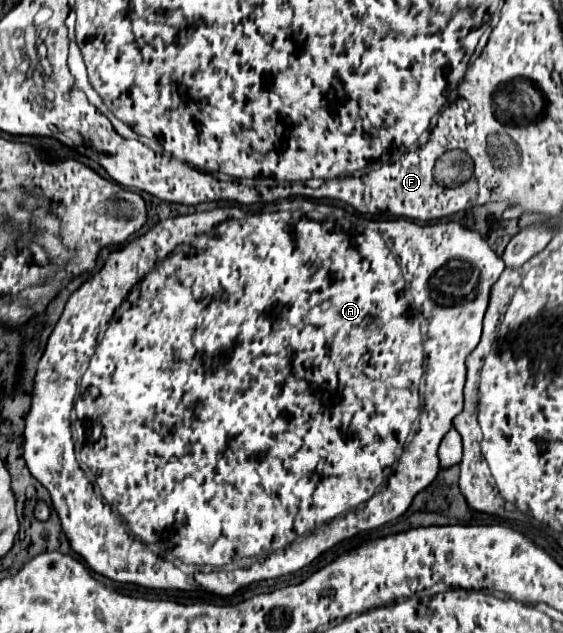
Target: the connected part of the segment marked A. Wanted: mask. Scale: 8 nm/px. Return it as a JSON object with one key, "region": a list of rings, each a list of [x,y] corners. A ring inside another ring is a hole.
{"region":[[[291,199],[291,201],[285,201],[285,203],[291,205],[291,207],[295,207],[295,209],[289,209],[287,207],[287,211],[281,209],[281,211],[261,211],[261,213],[249,213],[249,215],[246,215],[244,208],[232,206],[216,208],[213,211],[196,211],[189,215],[181,215],[181,217],[171,217],[171,219],[159,221],[145,235],[139,235],[131,243],[123,245],[121,249],[111,251],[109,257],[105,259],[103,267],[91,279],[87,279],[77,291],[73,291],[73,295],[69,297],[69,301],[65,305],[65,311],[63,311],[59,323],[55,325],[55,329],[53,329],[53,333],[51,333],[51,337],[47,341],[45,353],[43,353],[43,357],[39,361],[39,367],[37,367],[35,391],[33,391],[33,405],[31,405],[31,411],[27,415],[27,423],[25,423],[25,461],[27,461],[27,467],[29,467],[31,475],[49,491],[53,509],[57,511],[57,517],[61,521],[63,535],[67,537],[71,549],[77,555],[81,555],[85,559],[85,563],[95,573],[99,573],[103,577],[109,577],[113,581],[135,583],[135,585],[141,585],[141,587],[147,587],[147,589],[165,589],[165,591],[167,589],[181,589],[181,591],[203,589],[203,591],[209,591],[209,593],[217,593],[221,597],[229,597],[235,591],[239,591],[241,587],[247,587],[247,585],[251,585],[255,581],[277,579],[277,577],[295,573],[295,571],[303,569],[305,565],[309,565],[313,559],[317,559],[321,553],[325,553],[331,547],[335,547],[337,543],[341,543],[345,539],[351,539],[351,537],[355,537],[359,533],[373,531],[373,529],[377,529],[377,527],[381,527],[381,525],[385,525],[385,523],[401,517],[409,509],[413,497],[419,491],[423,491],[425,487],[429,487],[433,483],[433,479],[437,477],[437,473],[439,473],[437,449],[439,449],[439,443],[445,437],[445,433],[451,429],[453,417],[463,411],[463,385],[465,385],[465,373],[467,373],[467,369],[465,369],[465,357],[479,343],[479,337],[481,337],[481,321],[483,321],[483,315],[485,315],[487,305],[489,305],[491,287],[493,287],[493,283],[499,279],[499,275],[505,269],[503,259],[489,247],[489,243],[477,231],[471,231],[471,229],[467,229],[467,227],[463,227],[459,223],[453,223],[453,221],[428,225],[404,218],[396,218],[389,221],[371,221],[371,219],[365,219],[363,215],[359,215],[353,207],[329,207],[329,209],[321,209],[319,211],[319,203],[311,203],[307,199]],[[451,259],[463,259],[463,261],[469,261],[469,263],[477,263],[477,267],[481,267],[481,279],[483,281],[479,281],[477,295],[471,301],[455,301],[453,297],[449,297],[449,299],[443,301],[443,295],[441,295],[443,289],[439,289],[439,279],[435,281],[435,275],[437,275],[437,267],[443,267]],[[71,409],[75,411],[75,417],[73,417],[73,435],[71,435]],[[417,419],[419,419],[419,429],[413,435],[413,439],[407,441],[407,437],[409,437],[409,433],[413,429],[413,423]],[[241,559],[251,559],[251,565],[249,567],[237,567],[237,565],[233,565],[235,561],[241,561]],[[203,567],[213,567],[213,571],[205,573]]]}

